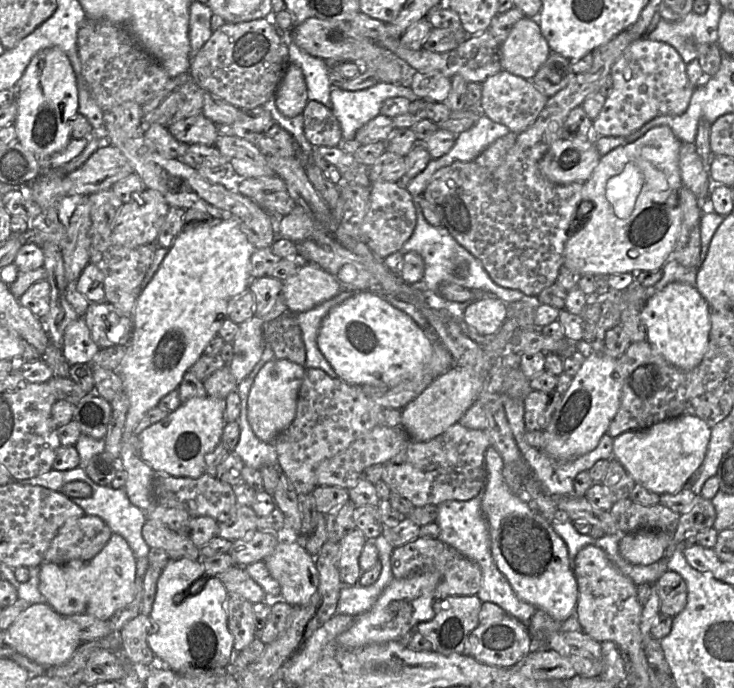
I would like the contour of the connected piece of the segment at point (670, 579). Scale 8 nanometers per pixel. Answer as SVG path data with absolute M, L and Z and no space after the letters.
M667 570L657 581L656 590L659 596L659 611L674 617L687 603L687 585L677 573Z

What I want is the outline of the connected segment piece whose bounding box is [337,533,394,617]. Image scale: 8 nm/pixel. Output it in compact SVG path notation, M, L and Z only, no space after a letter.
M383 533L373 541L376 541L375 545L379 552L378 561L382 566L381 573L377 581L370 586L362 587L358 584L343 586L337 605L337 613L357 617L369 611L394 578L391 568L394 547L390 545Z

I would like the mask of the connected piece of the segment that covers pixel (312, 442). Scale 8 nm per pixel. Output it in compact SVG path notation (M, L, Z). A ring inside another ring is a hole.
M306 368L295 418L273 442L278 463L296 492L299 495L311 493L318 486L318 466L376 426L383 425L384 409L363 392L361 385L332 378L317 368Z

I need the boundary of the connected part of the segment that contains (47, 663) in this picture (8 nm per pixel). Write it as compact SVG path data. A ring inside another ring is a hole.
M46 602L28 604L11 623L7 633L17 653L44 667L55 667L66 662L82 642L78 628L70 618L59 614Z

